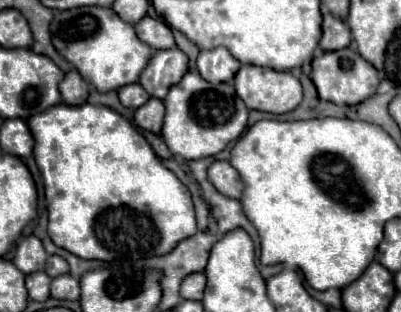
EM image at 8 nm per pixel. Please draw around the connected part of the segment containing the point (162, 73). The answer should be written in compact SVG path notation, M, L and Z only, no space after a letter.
M154 50L148 66L140 74L140 86L154 98L164 98L172 84L178 84L188 70L188 56L178 50Z

